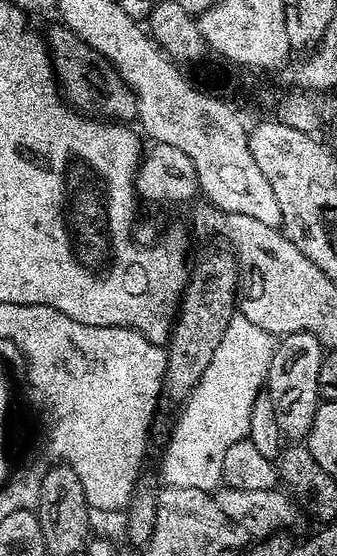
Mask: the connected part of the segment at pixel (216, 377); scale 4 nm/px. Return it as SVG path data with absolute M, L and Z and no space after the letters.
M236 312L228 321L222 340L198 384L179 407L176 427L168 438L168 447L160 458L160 474L165 487L198 488L215 491L222 482L222 456L230 444L248 437L250 412L256 398L261 397L274 349L273 335L250 324Z

